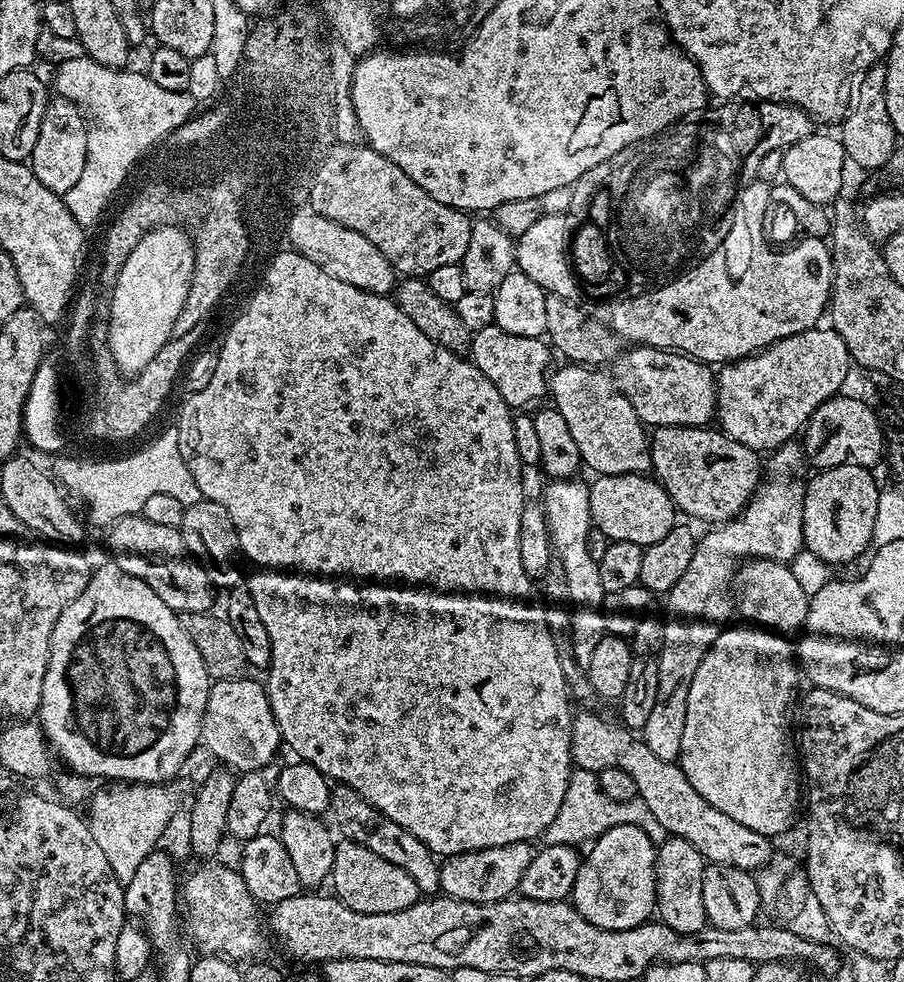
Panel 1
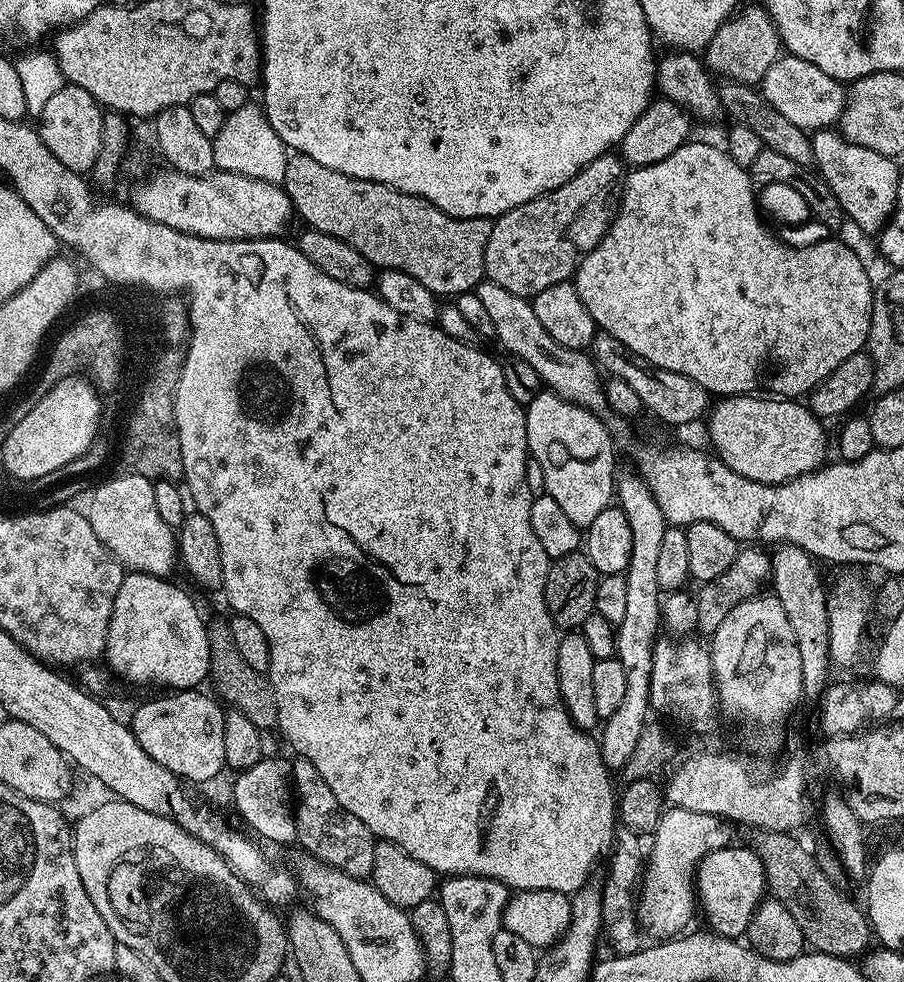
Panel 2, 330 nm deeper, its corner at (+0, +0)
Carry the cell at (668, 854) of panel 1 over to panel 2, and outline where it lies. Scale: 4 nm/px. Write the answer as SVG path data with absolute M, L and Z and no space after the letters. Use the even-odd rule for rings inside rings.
M748 847L714 849L707 852L695 866L694 892L698 897L698 908L704 911L704 920L709 929L717 936L740 938L747 933L748 921L762 899L765 878L764 869L757 861L756 854Z

